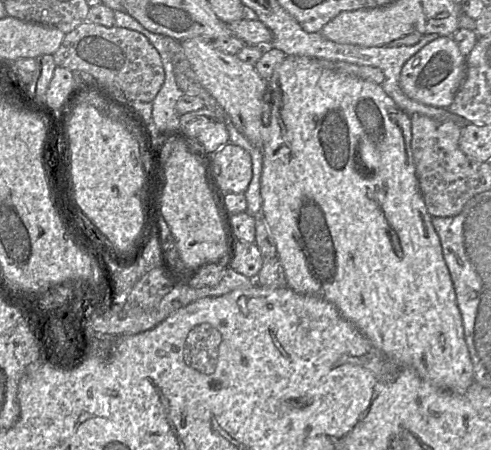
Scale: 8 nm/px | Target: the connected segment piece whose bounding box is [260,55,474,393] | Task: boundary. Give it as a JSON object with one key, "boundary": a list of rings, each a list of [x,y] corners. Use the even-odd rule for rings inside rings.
{"boundary":[[[288,55],[286,59],[283,60],[283,62],[275,68],[273,75],[268,80],[269,107],[267,112],[267,137],[262,148],[263,162],[260,182],[260,193],[262,197],[261,213],[264,215],[264,218],[268,224],[268,228],[275,240],[277,257],[283,266],[287,287],[296,293],[317,296],[332,303],[339,310],[342,316],[349,322],[351,322],[385,356],[397,363],[411,367],[423,379],[435,386],[455,393],[463,393],[474,383],[473,365],[464,338],[462,319],[456,303],[453,283],[443,258],[439,237],[432,224],[432,216],[427,210],[416,176],[416,167],[411,148],[412,131],[410,116],[397,106],[393,99],[385,93],[381,85],[369,80],[364,80],[339,72],[336,69],[333,69],[334,62],[337,61],[317,59],[308,56]]]}

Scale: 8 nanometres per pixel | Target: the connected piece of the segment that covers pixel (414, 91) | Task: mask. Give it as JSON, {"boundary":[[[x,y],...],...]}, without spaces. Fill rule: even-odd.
{"boundary":[[[438,36],[402,67],[399,85],[403,93],[418,102],[447,109],[466,76],[467,56],[464,56],[452,37]]]}

